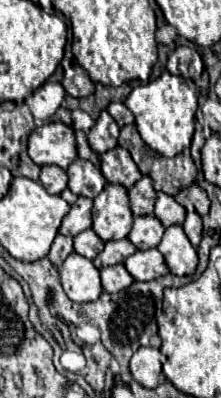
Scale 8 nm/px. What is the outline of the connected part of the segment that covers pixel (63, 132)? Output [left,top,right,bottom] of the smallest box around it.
[28,121,78,169]

